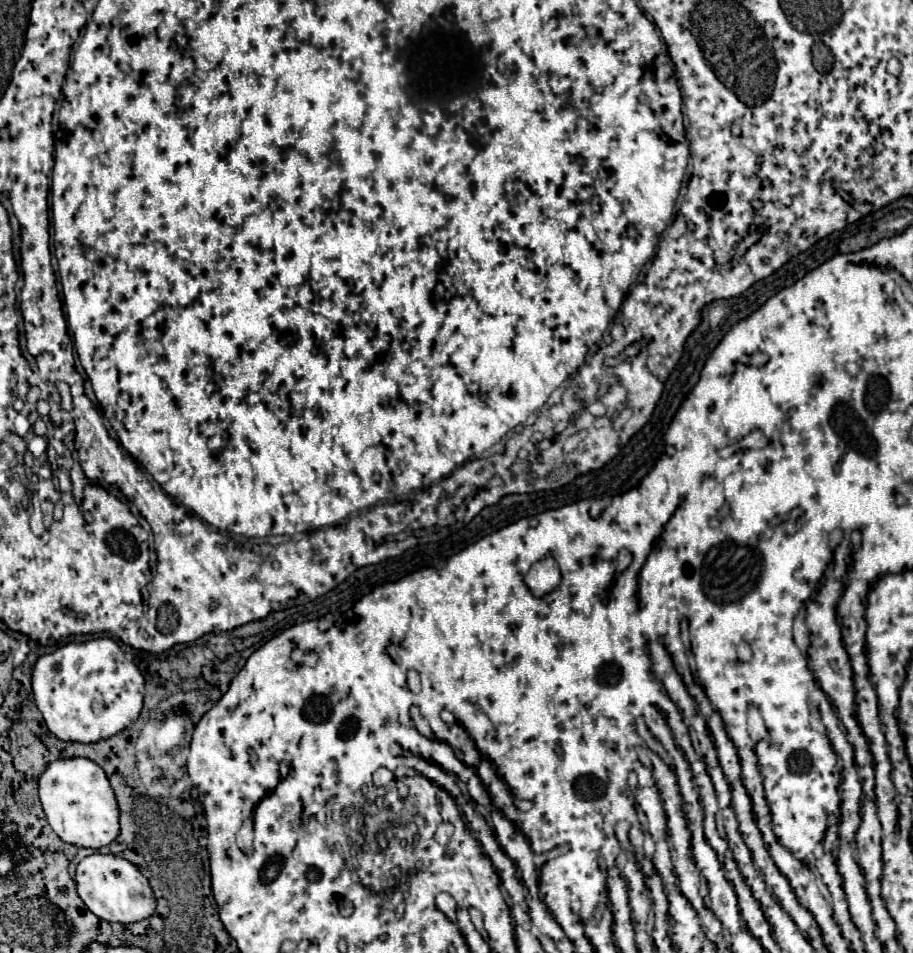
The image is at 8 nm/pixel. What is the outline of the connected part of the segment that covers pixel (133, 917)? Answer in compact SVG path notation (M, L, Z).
M92 854L80 862L76 870L76 882L82 902L102 920L138 922L154 914L156 900L152 896L152 888L148 888L148 880L144 880L138 868L134 864L128 864L128 860L120 860L118 856Z

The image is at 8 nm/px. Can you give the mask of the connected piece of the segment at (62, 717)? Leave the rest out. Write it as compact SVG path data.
M96 638L80 644L70 642L52 654L40 656L34 664L32 692L50 732L60 740L90 744L118 734L138 718L144 700L144 678L112 638Z

